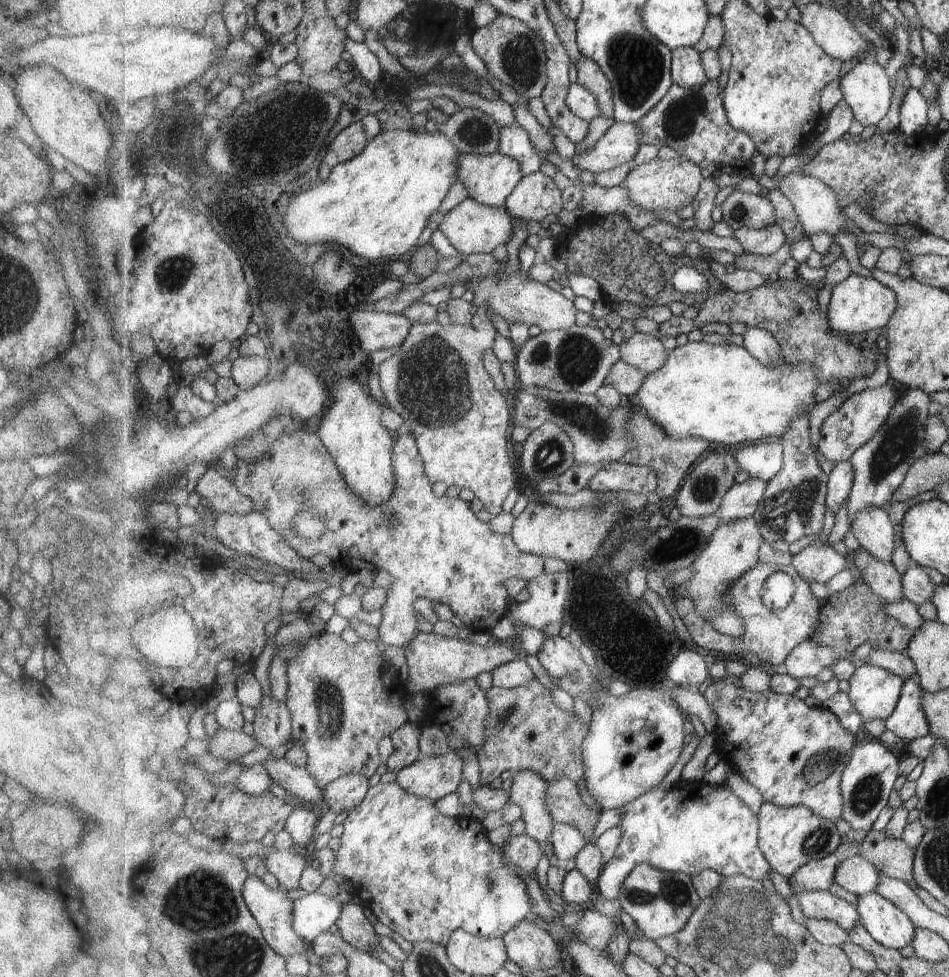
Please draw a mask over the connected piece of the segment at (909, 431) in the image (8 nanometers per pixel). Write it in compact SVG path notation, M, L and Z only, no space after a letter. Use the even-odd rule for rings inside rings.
M907 388L905 394L899 396L889 420L881 426L881 430L850 458L855 468L855 482L847 503L851 522L859 512L865 512L873 506L886 508L895 492L904 483L911 465L923 456L929 456L925 438L929 420L927 410L931 400L932 396L925 390Z

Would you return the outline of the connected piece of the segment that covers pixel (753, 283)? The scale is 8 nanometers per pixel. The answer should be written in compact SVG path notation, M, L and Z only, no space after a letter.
M704 252L703 256L709 260L709 266L711 266L711 274L715 275L723 284L726 284L728 288L731 288L733 292L745 292L747 290L755 290L760 286L767 283L767 277L763 274L759 274L757 271L748 271L735 268L731 272L725 271L725 265L709 258L707 252Z

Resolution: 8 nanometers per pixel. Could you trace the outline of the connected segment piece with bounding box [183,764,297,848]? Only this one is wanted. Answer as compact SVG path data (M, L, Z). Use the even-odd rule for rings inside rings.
M187 766L187 782L189 782L189 796L185 796L185 814L195 824L195 830L207 834L209 838L219 838L227 841L232 848L237 845L260 841L269 832L281 832L286 828L289 816L295 812L296 804L277 798L273 792L261 796L248 796L238 792L235 782L222 786L211 784L209 776L199 766Z

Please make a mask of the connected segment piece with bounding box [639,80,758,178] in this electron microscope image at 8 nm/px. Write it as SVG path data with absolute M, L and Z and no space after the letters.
M718 80L693 88L674 84L668 95L639 121L641 145L674 148L679 156L697 164L704 178L718 178L725 173L748 176L754 167L753 156L758 152L756 141L748 132L735 128L729 122L724 94L725 90Z

